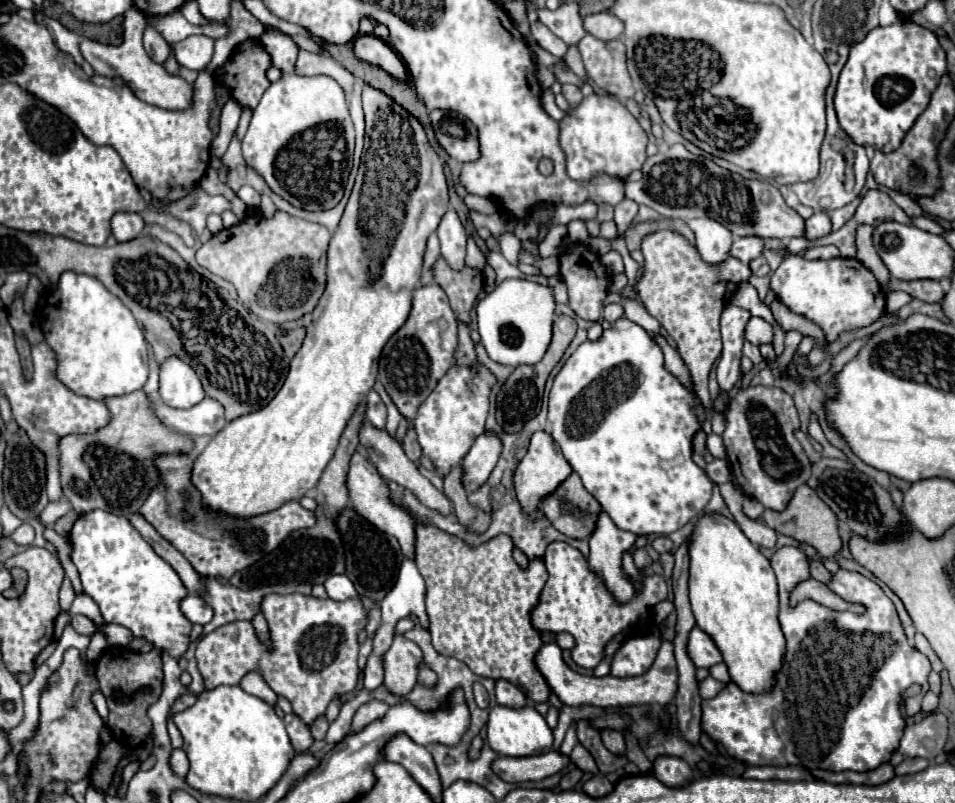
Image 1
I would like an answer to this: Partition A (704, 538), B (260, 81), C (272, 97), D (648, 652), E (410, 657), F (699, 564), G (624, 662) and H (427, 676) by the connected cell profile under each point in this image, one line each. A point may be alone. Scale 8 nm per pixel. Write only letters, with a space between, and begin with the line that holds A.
A F
B
C
D G
E
H

